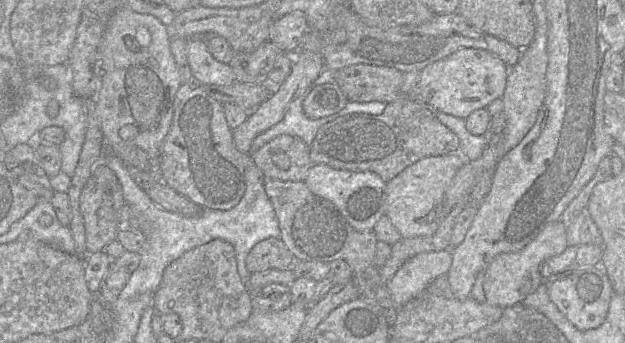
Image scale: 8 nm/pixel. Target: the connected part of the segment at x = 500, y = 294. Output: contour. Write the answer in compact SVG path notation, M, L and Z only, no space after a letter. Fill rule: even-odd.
M559 219L547 224L537 236L517 252L497 255L484 271L485 302L502 309L522 303L541 285L540 267L548 258L560 255L568 247L566 230Z

